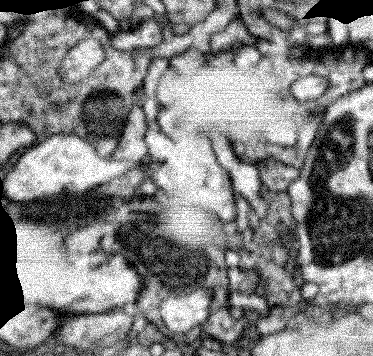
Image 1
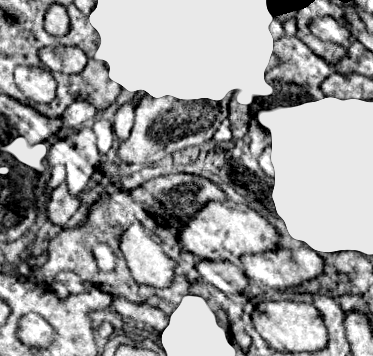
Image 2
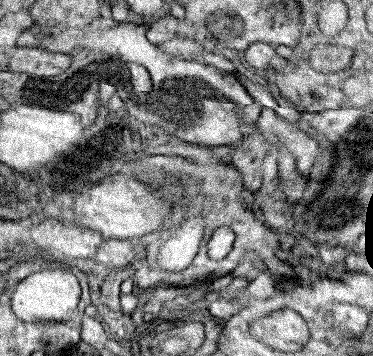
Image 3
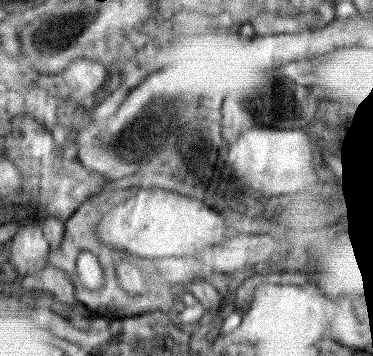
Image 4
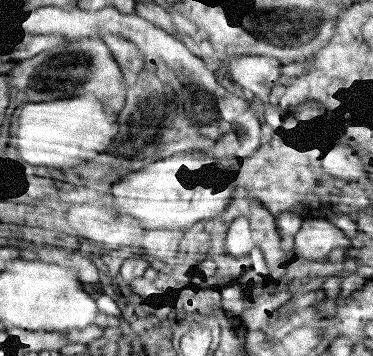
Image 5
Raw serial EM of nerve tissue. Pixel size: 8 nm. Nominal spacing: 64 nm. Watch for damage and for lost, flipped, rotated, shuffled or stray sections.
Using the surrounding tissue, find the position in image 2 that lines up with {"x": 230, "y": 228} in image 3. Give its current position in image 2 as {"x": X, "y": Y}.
{"x": 96, "y": 239}

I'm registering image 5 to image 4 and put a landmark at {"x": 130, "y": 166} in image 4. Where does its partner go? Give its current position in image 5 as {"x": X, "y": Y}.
{"x": 203, "y": 128}

